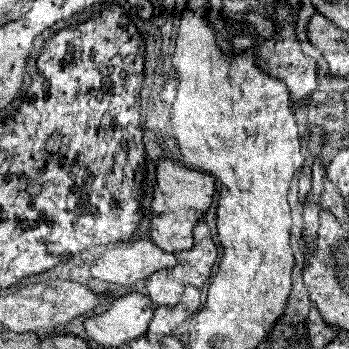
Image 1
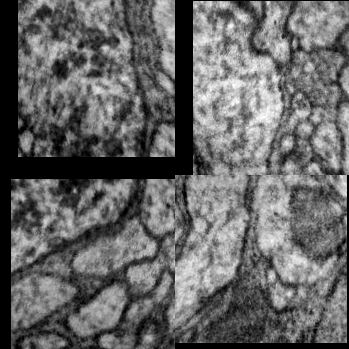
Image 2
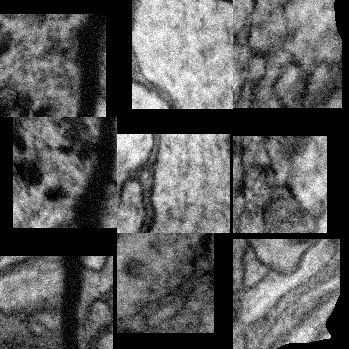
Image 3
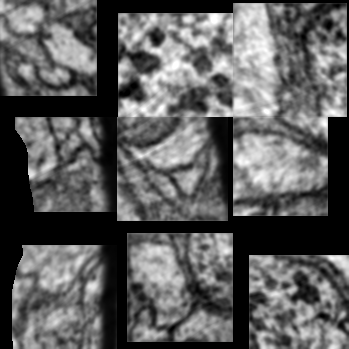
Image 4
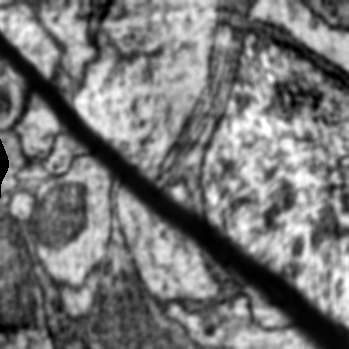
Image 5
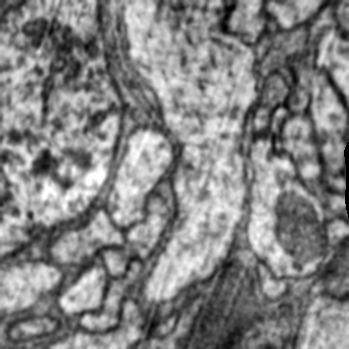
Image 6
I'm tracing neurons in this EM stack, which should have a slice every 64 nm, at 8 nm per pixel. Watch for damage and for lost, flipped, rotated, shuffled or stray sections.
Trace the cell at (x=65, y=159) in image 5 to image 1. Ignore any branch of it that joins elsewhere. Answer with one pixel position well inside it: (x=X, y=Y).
(x=342, y=172)

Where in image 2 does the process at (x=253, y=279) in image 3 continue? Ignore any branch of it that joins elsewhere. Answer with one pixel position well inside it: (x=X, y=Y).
(x=279, y=296)

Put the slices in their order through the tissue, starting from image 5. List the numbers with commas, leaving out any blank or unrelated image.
5, 6, 2, 4, 1, 3

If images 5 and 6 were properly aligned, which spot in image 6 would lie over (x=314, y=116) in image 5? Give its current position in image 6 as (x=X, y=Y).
(x=34, y=59)

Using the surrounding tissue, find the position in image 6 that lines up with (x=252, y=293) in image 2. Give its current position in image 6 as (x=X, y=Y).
(x=239, y=284)

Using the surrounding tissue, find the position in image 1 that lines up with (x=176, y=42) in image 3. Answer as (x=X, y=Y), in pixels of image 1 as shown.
(x=221, y=131)

